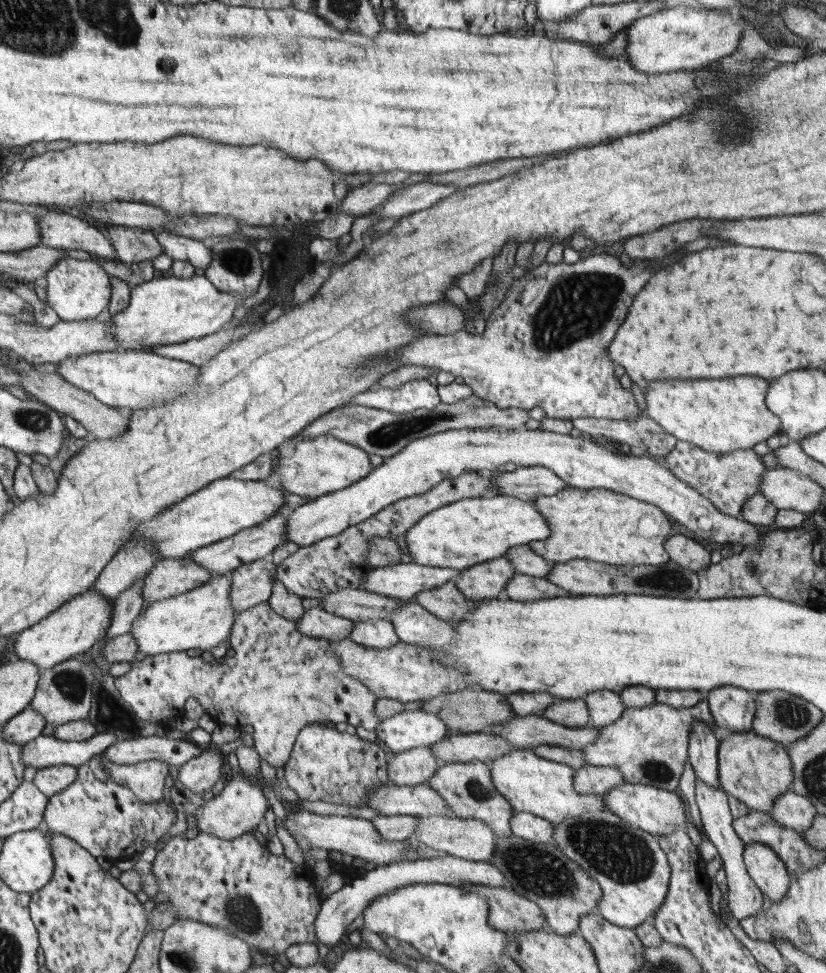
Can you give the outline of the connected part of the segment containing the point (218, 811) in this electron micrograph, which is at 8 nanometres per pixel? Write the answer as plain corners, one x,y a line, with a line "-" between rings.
229,752
227,756
227,768
229,768
229,780
225,782
225,788
219,796
215,796
213,800
207,800
195,814
193,818
197,820
197,828
199,834
213,834
221,840
231,840
231,838
239,838
243,834
249,834
253,830
263,830
263,814
269,808
267,798
263,798
261,788
253,786
251,782
247,782
243,778
243,774
239,774
239,762
235,752

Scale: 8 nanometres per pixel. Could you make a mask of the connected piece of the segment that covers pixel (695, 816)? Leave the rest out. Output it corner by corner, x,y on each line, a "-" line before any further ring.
689,760
685,762
683,774
681,774
681,778
679,778
679,794
685,798
689,820
691,820
693,826
701,832
699,854
701,854
703,862
711,862
711,860
717,856
717,848
709,842
709,838
703,834
703,828
701,828
701,818
699,818
699,812
697,812
697,806
695,806
695,772
693,772

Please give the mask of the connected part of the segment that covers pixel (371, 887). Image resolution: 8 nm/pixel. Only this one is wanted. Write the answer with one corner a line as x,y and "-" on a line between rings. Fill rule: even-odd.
419,854
413,860
399,860
391,866
373,866
369,872
361,872
357,878
353,878
353,882
349,886
343,886
341,890
329,894
325,900
321,900
321,910
319,916
315,918
315,946
327,946
333,948
347,924
351,924
357,916
361,916
375,898
385,896
397,888
403,886
411,886
411,884
447,884
453,888
465,886
465,884
485,884
485,886
505,886
507,880
503,874
499,874
499,870
495,870
495,866
491,862
471,862
471,860
463,860
463,858
455,858
455,856
447,856
447,854

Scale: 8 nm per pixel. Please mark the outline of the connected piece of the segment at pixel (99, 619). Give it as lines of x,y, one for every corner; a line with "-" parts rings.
91,586
91,590
71,598
71,602
65,602
59,610
55,610
53,614
49,614
47,618
31,626
29,630
19,632
15,638
15,644
11,646
13,658
23,658
33,662
35,666
39,666
39,672
51,670
53,666
59,666
61,662
77,658
89,652
99,640
105,638
111,626
113,608
115,608
113,602
99,596
99,592
95,592

